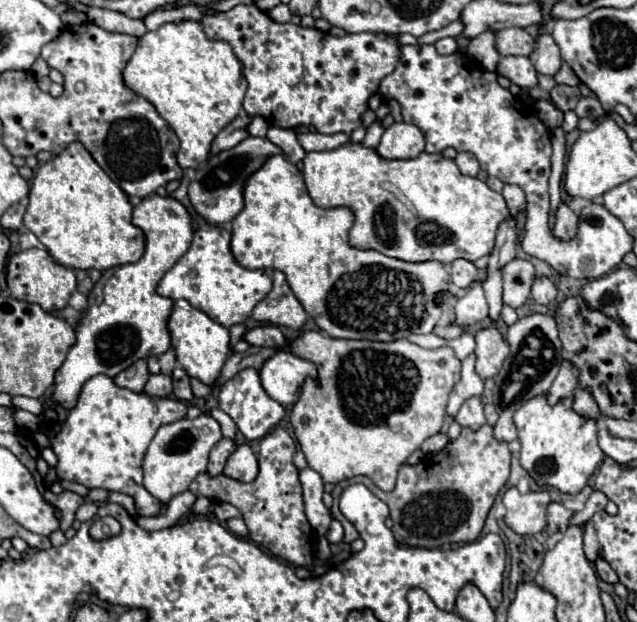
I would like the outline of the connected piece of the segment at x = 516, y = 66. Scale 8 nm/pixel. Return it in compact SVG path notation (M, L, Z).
M503 57L497 65L497 73L505 75L521 89L531 89L537 85L537 71L529 57Z

